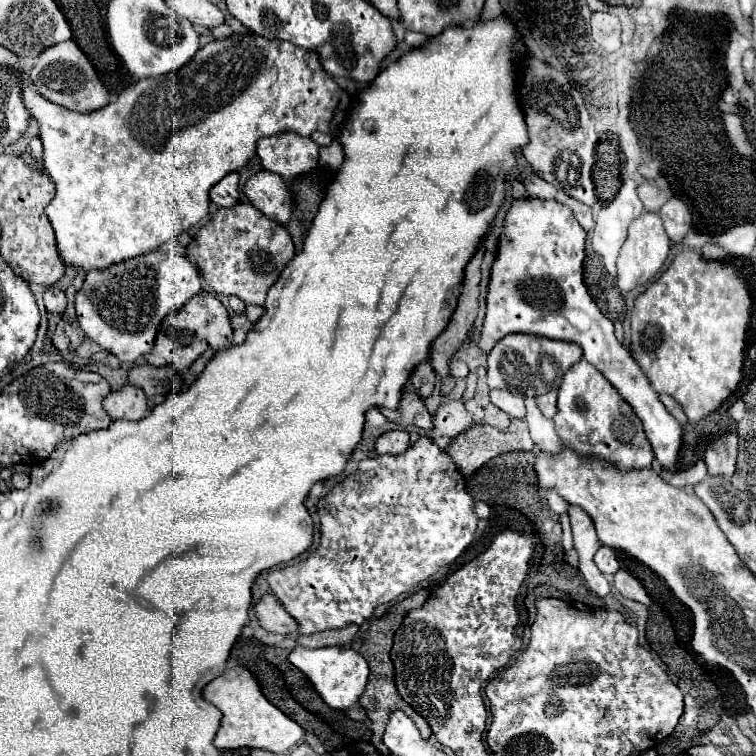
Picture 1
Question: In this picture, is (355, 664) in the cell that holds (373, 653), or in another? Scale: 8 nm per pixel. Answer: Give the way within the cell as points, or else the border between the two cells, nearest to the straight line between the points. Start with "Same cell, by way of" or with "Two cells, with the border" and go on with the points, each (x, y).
Two cells, with the border (350, 645), (351, 648), (354, 648), (366, 659), (370, 670), (366, 688), (360, 695), (359, 705)

